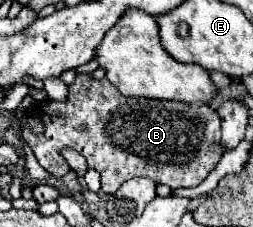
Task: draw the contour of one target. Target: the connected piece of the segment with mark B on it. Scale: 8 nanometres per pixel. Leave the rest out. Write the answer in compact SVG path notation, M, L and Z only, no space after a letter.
M78 74L76 80L68 86L68 98L64 102L58 100L46 100L40 104L34 104L34 108L28 112L30 116L38 118L44 126L44 132L36 134L32 126L22 126L22 138L28 142L32 152L36 154L38 164L54 174L56 178L62 178L66 172L70 172L68 162L62 156L64 148L72 148L78 154L82 154L88 162L88 168L96 170L102 176L102 192L114 194L126 180L136 176L152 178L156 184L166 184L172 190L178 186L198 186L208 172L218 164L222 158L222 146L220 146L220 116L210 106L194 106L188 108L186 104L174 104L164 100L134 100L126 98L114 88L106 78L96 80L90 74Z

